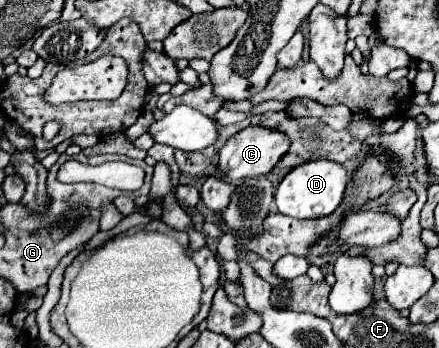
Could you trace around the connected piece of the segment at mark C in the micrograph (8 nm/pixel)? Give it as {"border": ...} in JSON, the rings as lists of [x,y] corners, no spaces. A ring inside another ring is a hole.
{"border":[[[246,127],[238,131],[234,137],[228,139],[228,143],[220,149],[220,169],[224,175],[228,175],[232,181],[244,179],[244,177],[260,177],[272,171],[272,167],[282,159],[282,155],[288,151],[290,139],[282,135],[282,131],[266,129],[266,127]]]}

